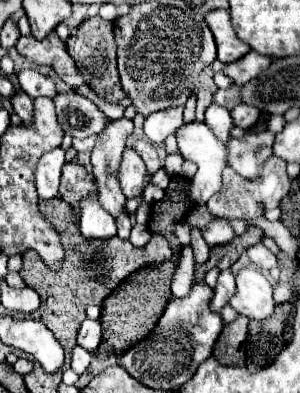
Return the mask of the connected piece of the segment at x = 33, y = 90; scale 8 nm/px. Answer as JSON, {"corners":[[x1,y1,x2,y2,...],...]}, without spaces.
{"corners":[[26,69,22,73,18,73,18,81,20,81,20,87,32,97,40,97,40,95,46,95,46,97,54,97,56,95,56,87,54,87,54,81,34,69]]}

